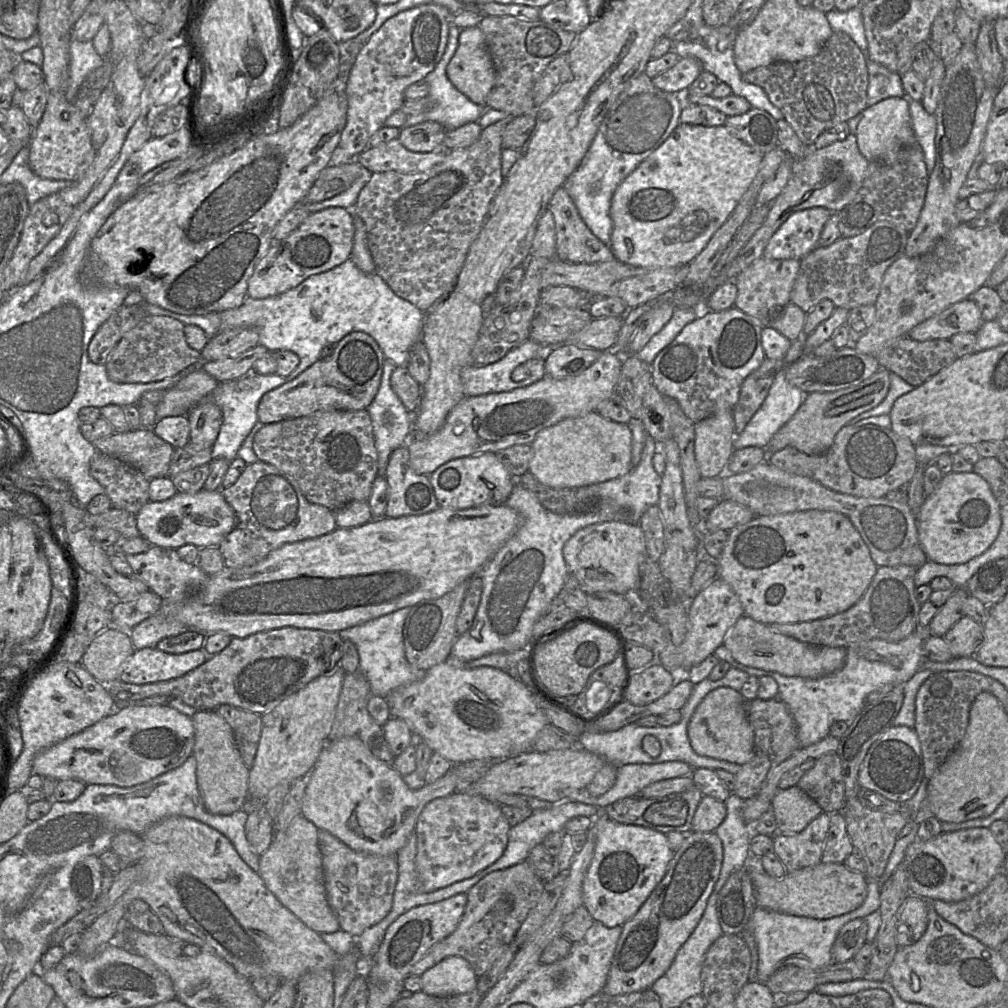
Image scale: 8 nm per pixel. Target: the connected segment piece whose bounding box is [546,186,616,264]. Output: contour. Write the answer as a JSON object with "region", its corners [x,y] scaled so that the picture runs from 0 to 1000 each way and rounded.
{"region":[[[559,185],[547,195],[543,209],[549,213],[552,227],[552,256],[569,262],[606,260],[610,256],[605,244],[594,238],[581,224],[565,193]]]}

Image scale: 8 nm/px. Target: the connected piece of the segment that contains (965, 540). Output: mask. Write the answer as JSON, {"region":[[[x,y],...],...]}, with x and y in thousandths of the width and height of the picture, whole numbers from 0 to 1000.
{"region":[[[943,468],[936,472],[930,486],[919,492],[910,511],[911,536],[921,557],[955,560],[976,549],[993,523],[992,501],[981,480],[967,468]]]}

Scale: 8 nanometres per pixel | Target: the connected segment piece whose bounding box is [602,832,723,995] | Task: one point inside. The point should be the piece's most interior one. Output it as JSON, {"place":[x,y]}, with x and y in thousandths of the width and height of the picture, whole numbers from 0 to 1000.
{"place":[645,934]}

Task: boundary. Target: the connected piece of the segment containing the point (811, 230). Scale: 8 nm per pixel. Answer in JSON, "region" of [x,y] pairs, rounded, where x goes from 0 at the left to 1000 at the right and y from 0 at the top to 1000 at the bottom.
{"region":[[[807,205],[787,211],[768,231],[758,247],[761,257],[795,258],[811,245],[815,227],[825,210]]]}

